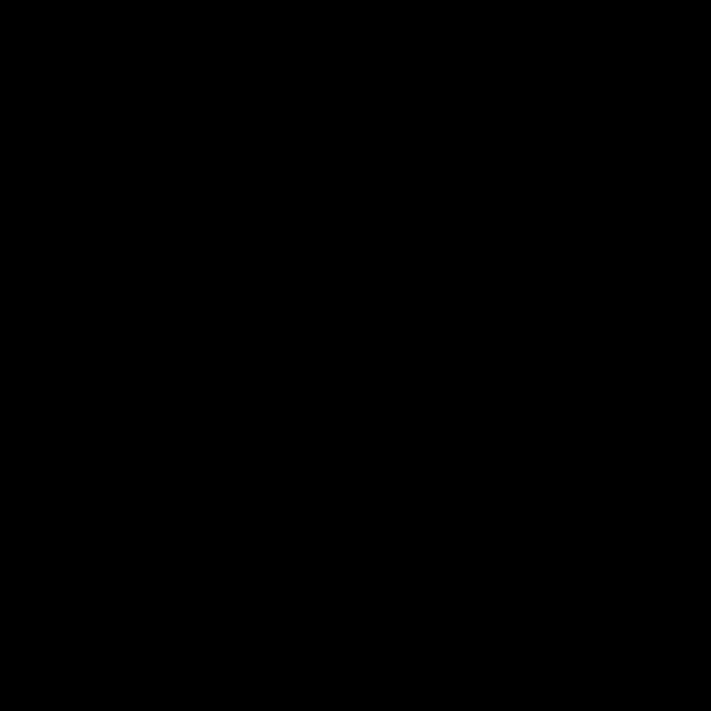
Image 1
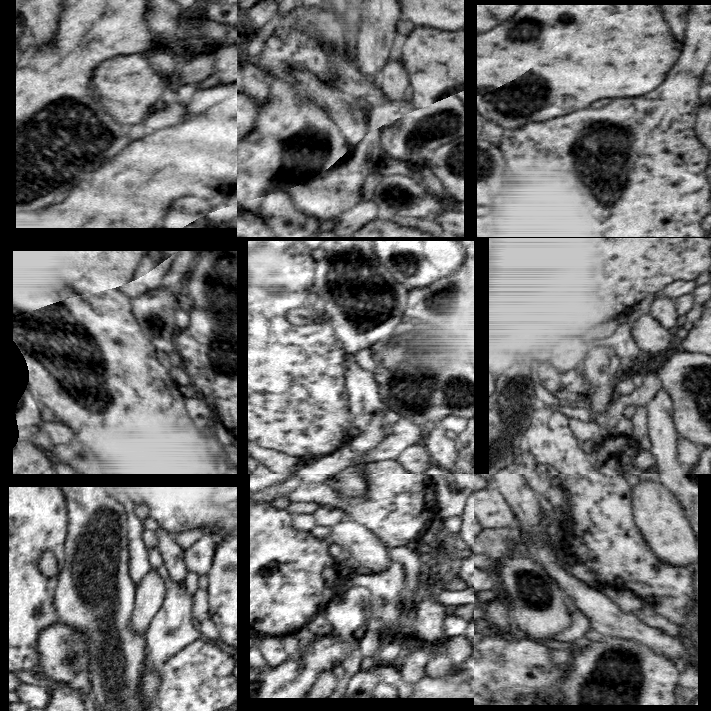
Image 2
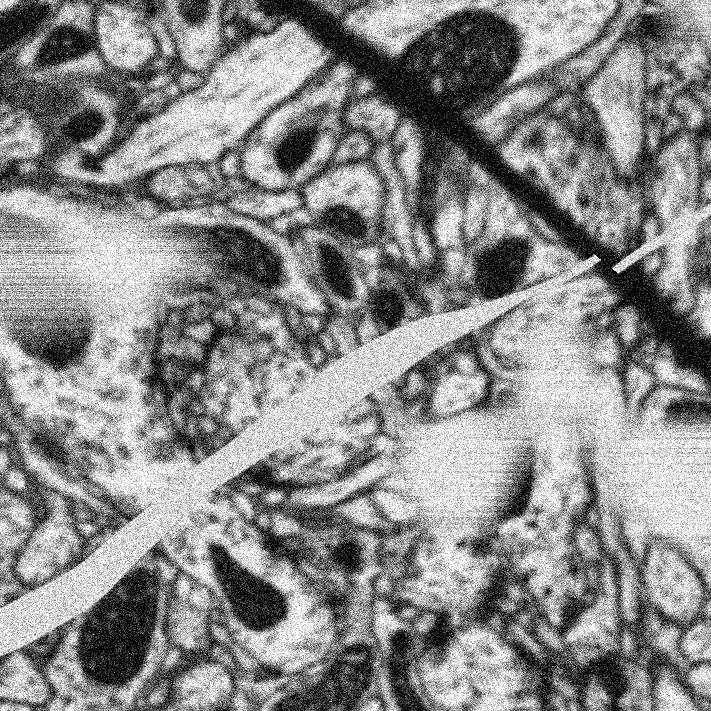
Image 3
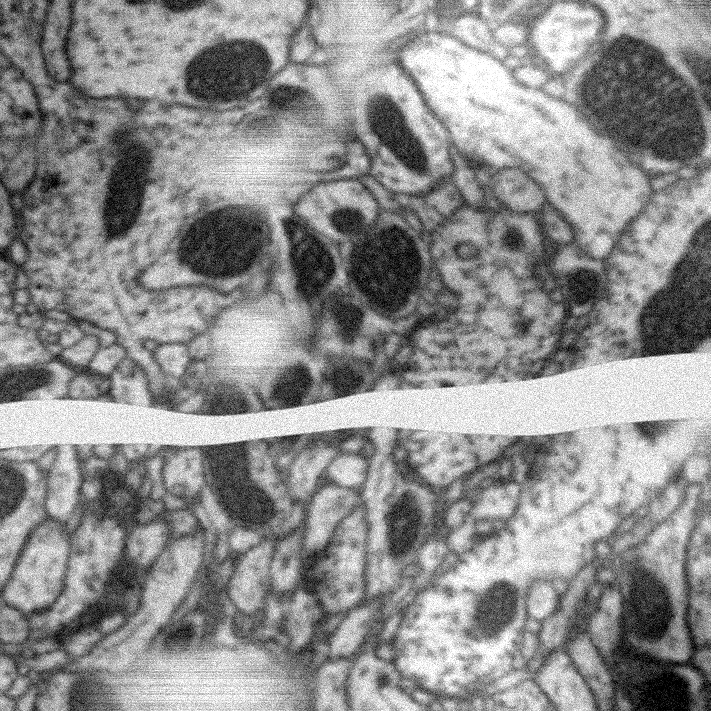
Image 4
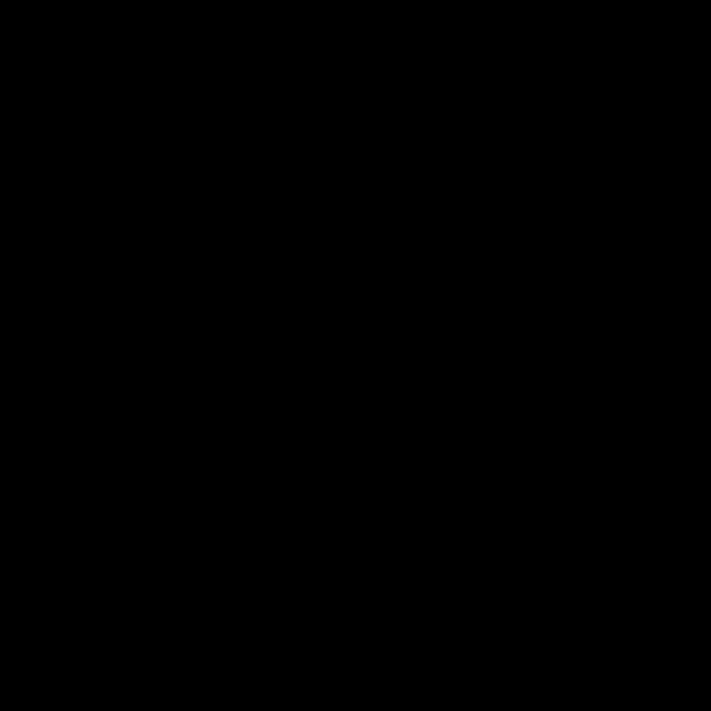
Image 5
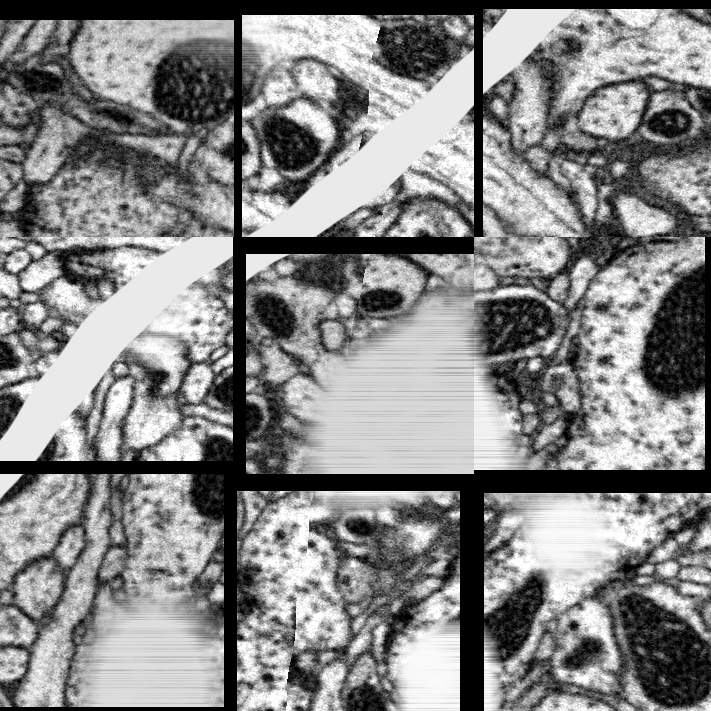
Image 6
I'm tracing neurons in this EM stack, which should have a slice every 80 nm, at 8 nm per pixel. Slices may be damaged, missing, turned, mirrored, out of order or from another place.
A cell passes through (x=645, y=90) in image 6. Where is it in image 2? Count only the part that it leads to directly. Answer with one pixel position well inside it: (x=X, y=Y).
(x=129, y=88)

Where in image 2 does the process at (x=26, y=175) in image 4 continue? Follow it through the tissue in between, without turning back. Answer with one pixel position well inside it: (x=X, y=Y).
(x=708, y=119)

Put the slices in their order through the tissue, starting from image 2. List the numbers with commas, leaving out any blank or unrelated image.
2, 4, 3, 6

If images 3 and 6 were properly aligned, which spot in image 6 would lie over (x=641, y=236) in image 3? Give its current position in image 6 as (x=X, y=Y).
(x=19, y=202)

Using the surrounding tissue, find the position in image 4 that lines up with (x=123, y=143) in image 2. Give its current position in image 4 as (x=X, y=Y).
(x=568, y=97)

